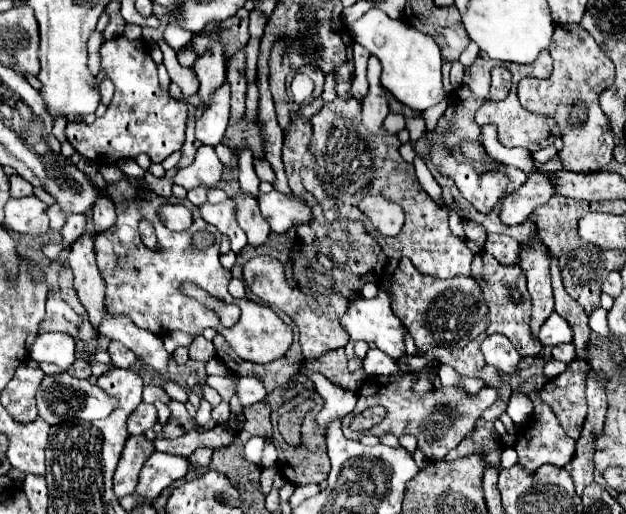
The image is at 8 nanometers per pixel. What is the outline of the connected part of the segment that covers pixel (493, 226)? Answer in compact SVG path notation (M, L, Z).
M493 210L493 212L489 212L489 214L485 214L485 218L481 220L481 224L485 226L485 230L487 232L507 232L507 228L503 228L501 226L501 222L499 222L499 218L497 218L497 212Z

